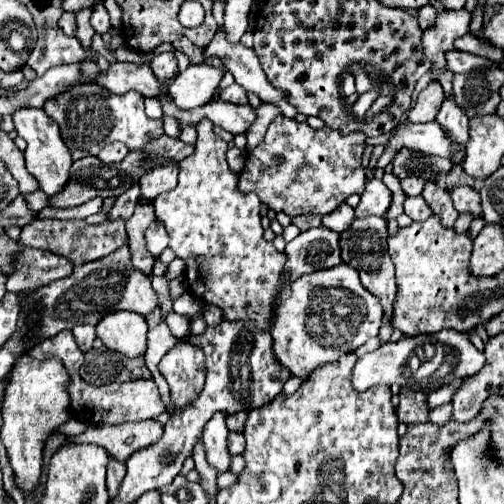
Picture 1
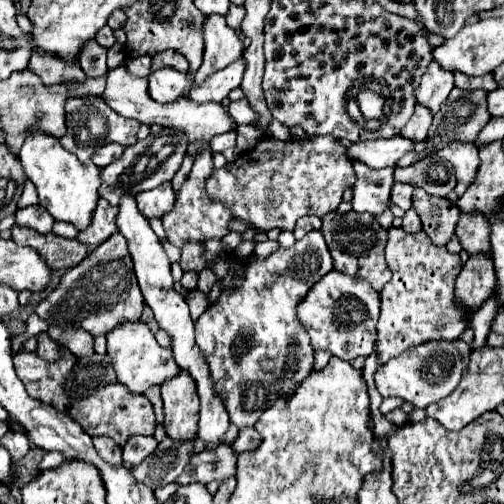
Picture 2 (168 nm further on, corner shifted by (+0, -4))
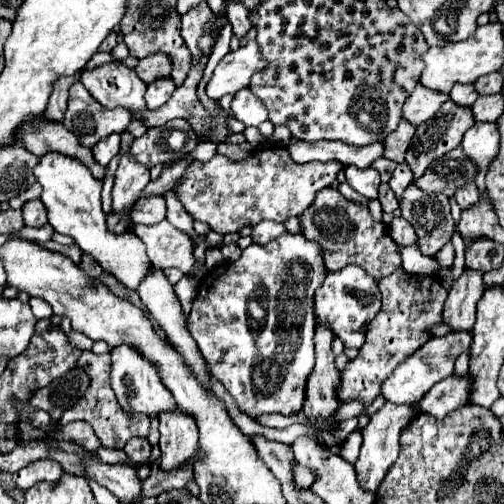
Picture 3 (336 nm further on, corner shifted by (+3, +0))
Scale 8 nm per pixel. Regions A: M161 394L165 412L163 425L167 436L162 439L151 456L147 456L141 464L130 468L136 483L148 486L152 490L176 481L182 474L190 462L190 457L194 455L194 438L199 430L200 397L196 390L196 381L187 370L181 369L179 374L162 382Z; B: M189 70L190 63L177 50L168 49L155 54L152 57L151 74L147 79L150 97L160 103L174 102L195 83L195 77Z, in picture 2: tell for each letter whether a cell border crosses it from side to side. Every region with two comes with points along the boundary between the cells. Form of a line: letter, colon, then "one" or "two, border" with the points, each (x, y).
A: two, border (167, 436), (178, 440), (193, 439)
B: two, border (151, 71), (164, 65), (172, 65), (176, 69), (188, 73)

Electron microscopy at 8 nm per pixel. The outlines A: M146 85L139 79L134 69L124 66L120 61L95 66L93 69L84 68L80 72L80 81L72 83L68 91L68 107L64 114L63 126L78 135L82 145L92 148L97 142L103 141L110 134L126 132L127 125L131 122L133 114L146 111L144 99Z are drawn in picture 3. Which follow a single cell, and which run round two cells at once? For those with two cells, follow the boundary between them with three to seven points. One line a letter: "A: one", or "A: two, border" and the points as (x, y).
A: two, border (80, 80), (82, 85), (102, 105), (110, 108), (121, 105), (132, 114)

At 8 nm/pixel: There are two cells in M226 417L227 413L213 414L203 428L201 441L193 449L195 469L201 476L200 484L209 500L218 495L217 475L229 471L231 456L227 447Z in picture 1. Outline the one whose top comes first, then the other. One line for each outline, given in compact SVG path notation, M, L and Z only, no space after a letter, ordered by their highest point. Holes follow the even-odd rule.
M217 412L203 428L202 443L206 461L218 473L229 471L231 456L227 447L229 430L226 425L227 413Z
M198 441L193 449L192 458L195 462L195 469L201 476L200 484L207 494L209 500L215 499L218 495L218 485L216 483L218 471L210 466L210 463L206 461L205 448L202 441Z

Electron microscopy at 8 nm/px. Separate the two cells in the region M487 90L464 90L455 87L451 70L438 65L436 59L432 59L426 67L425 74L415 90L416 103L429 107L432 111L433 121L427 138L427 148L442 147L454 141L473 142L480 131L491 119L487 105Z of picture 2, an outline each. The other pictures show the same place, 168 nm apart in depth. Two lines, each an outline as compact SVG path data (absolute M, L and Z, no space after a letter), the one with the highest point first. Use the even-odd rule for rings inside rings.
M432 59L415 90L416 103L429 107L432 115L437 114L454 87L451 70L443 68L436 59Z
M454 87L447 100L437 114L433 114L432 126L430 126L427 138L429 143L427 148L442 147L454 141L473 142L480 131L491 119L491 114L487 105L487 90L464 90Z

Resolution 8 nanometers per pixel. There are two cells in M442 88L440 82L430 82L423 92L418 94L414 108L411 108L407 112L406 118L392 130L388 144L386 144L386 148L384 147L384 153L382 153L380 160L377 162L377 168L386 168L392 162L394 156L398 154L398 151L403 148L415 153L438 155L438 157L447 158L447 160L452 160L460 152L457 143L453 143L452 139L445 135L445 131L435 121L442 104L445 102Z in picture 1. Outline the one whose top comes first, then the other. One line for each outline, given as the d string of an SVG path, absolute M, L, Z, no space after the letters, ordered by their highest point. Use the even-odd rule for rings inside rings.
M430 82L406 115L406 119L413 123L426 123L435 121L438 112L445 102L440 82Z
M405 118L392 130L384 153L377 162L377 168L386 168L403 148L415 153L438 155L447 160L452 160L460 152L457 143L453 143L452 139L445 135L437 121L413 123Z

